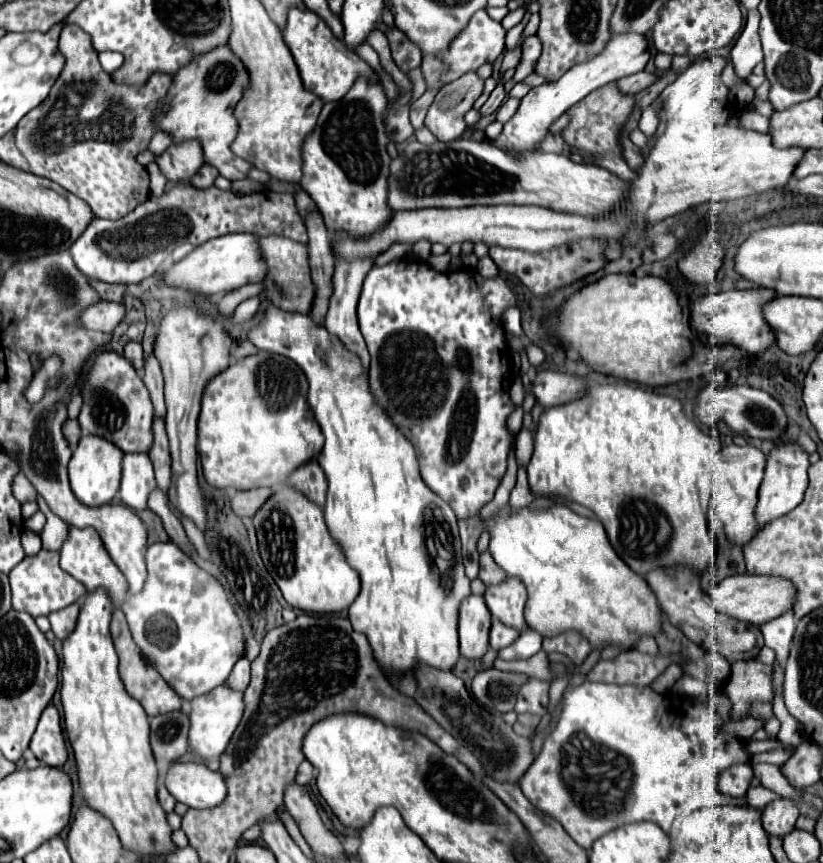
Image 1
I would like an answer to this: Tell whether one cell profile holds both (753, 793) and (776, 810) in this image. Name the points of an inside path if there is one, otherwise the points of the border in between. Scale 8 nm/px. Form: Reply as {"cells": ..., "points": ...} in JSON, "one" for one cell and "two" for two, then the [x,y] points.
{"cells":"two","points":[[761,810],[765,808],[765,805],[768,805],[769,803],[771,803],[771,801],[777,800],[780,797]]}

